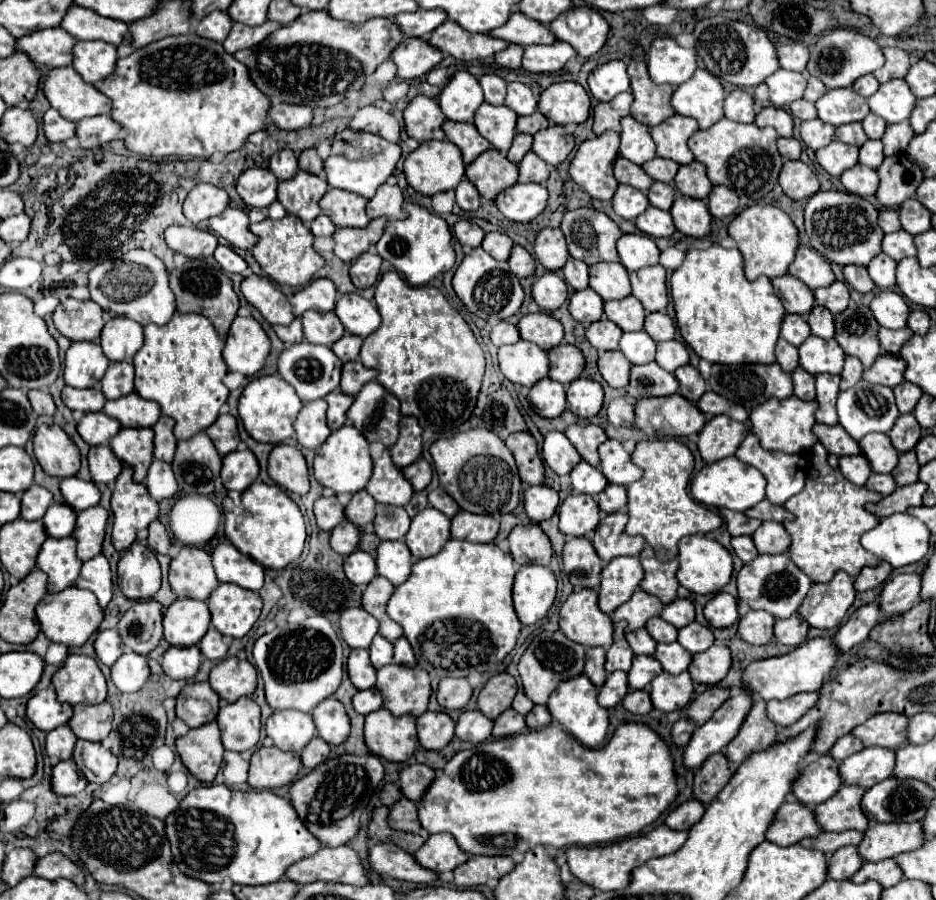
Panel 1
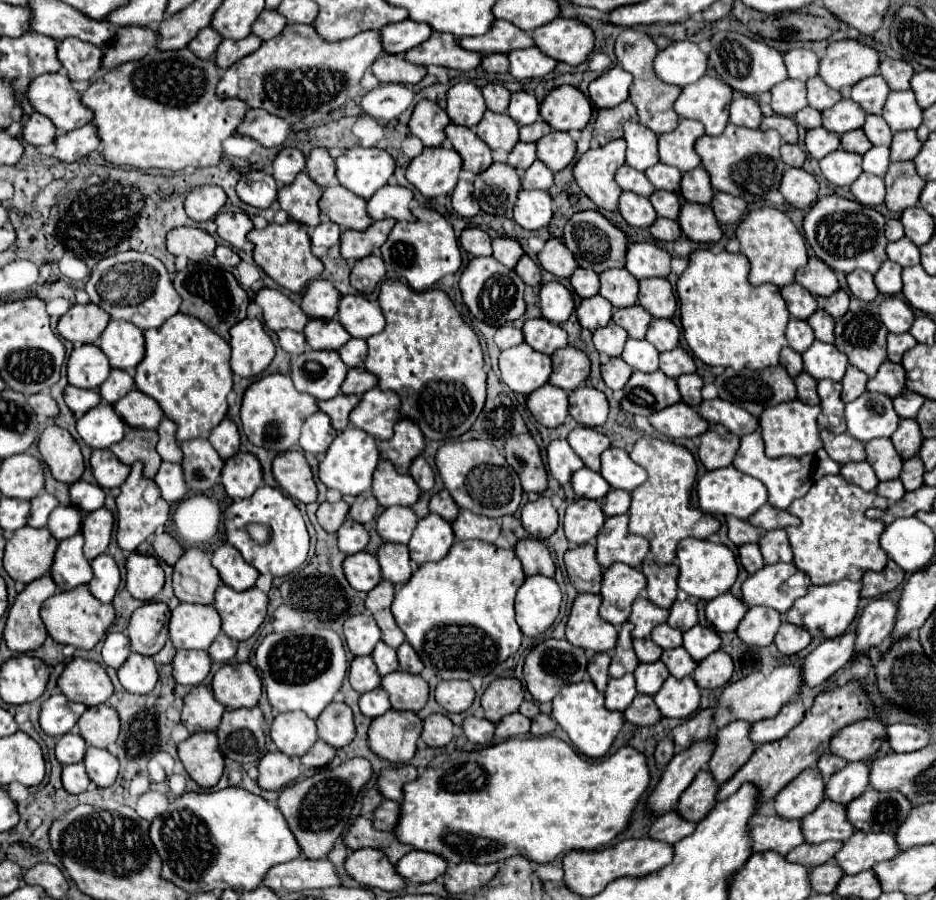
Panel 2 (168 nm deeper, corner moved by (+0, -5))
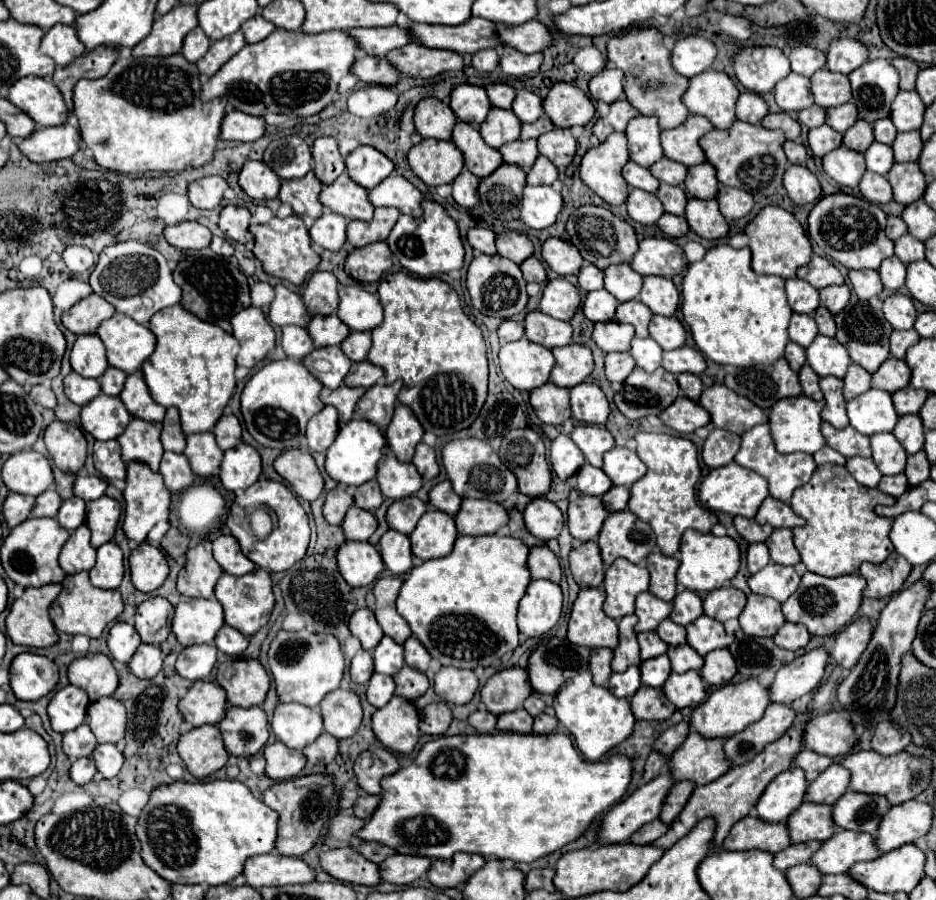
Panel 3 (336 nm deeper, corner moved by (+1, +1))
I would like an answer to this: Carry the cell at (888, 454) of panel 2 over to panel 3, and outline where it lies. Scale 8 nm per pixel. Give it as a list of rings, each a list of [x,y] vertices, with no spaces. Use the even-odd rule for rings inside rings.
[[[878,433],[876,437],[870,437],[870,441],[872,459],[884,475],[898,475],[904,471],[908,455],[892,433]]]

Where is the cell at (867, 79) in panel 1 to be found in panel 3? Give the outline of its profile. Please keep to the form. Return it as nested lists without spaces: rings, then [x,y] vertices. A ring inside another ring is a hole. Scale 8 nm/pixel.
[[[874,59],[852,71],[852,103],[868,123],[890,115],[890,105],[898,95],[898,71],[888,59]]]

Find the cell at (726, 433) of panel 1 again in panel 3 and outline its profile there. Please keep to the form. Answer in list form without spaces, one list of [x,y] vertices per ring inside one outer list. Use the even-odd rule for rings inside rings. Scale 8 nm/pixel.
[[[714,429],[702,449],[702,459],[710,469],[724,467],[734,461],[734,455],[740,449],[740,437],[736,433],[724,431],[724,429]]]

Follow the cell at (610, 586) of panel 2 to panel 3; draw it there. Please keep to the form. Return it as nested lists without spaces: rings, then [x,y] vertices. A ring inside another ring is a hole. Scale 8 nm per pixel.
[[[616,559],[604,575],[604,613],[612,619],[622,619],[634,613],[634,599],[648,589],[648,569],[626,559]]]

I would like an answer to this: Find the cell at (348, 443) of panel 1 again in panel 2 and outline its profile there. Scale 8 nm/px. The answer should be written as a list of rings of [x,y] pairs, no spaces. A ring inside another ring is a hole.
[[[345,429],[333,439],[331,447],[319,461],[319,479],[327,489],[337,489],[341,495],[359,495],[371,487],[371,475],[377,467],[377,457],[379,449],[373,437],[365,435],[361,429]]]

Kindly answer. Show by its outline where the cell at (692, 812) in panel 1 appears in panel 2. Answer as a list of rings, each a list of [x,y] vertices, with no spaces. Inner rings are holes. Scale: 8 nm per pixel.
[[[669,811],[653,823],[653,827],[649,829],[649,837],[673,845],[673,843],[681,841],[683,837],[691,835],[695,831],[695,825],[697,823],[683,819],[677,811]]]

